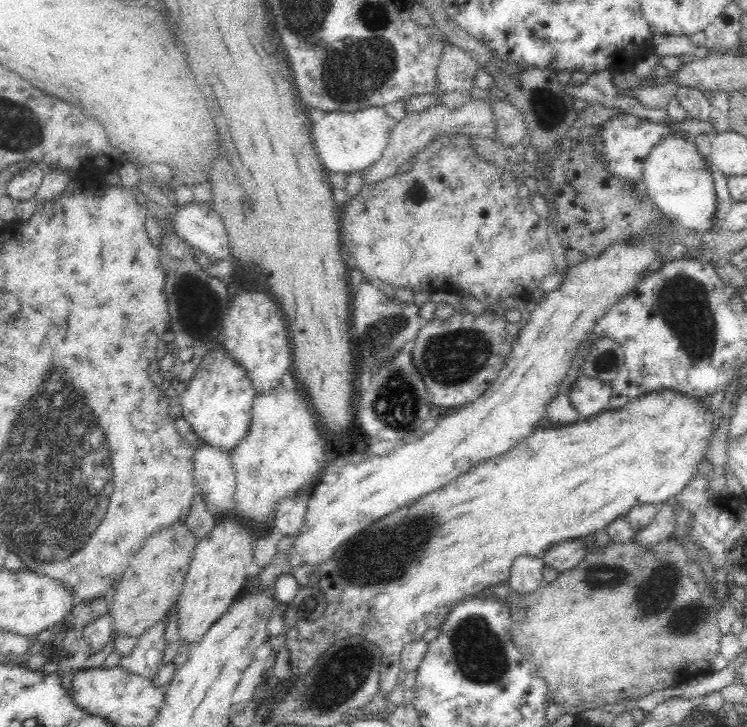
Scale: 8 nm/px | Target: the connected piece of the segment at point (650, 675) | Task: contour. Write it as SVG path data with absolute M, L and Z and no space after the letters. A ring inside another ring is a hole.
M633 539L623 543L611 542L605 548L595 548L592 552L585 554L580 564L570 570L559 573L557 578L549 583L544 583L542 587L533 593L526 593L522 596L516 606L511 607L511 643L521 653L522 660L532 666L536 674L544 680L548 688L547 701L557 704L564 704L568 710L570 704L570 690L572 694L584 694L588 696L588 704L594 702L594 706L602 706L606 702L618 702L620 698L642 698L653 691L674 687L682 683L692 681L698 675L710 671L710 666L719 653L719 641L721 633L718 627L717 616L720 610L721 598L714 600L710 590L706 588L708 584L702 578L700 565L694 563L688 557L686 549L672 541L662 541L651 546L649 549L640 548L640 544Z

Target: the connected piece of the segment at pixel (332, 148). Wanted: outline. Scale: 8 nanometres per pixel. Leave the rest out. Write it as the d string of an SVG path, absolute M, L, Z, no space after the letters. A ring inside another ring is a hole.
M368 107L364 110L352 111L344 114L340 111L326 113L317 122L310 123L310 134L316 155L327 172L346 174L354 172L364 172L380 160L384 150L386 150L391 138L392 129L396 126L396 121L390 118L385 107Z

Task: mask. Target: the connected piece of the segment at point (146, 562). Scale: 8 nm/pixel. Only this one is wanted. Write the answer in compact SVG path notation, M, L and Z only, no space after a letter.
M172 524L146 539L140 547L140 552L134 553L129 568L119 578L114 592L109 597L108 613L114 624L113 638L118 635L139 638L165 618L181 593L194 548L196 538L184 524Z

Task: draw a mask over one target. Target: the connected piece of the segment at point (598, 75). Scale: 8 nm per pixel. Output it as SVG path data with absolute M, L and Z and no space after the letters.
M606 68L606 70L592 73L581 86L576 86L571 82L565 87L565 91L575 96L581 105L598 104L608 109L618 109L622 113L632 113L638 118L645 118L654 123L665 123L671 127L672 132L682 134L685 139L694 140L687 134L676 130L677 122L667 115L666 110L646 108L636 97L630 94L618 94L614 88L614 74Z

